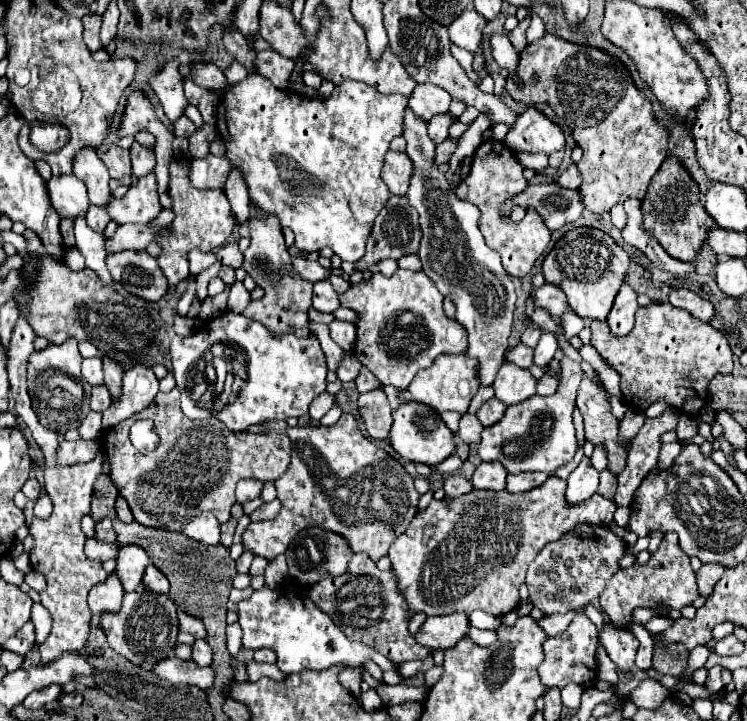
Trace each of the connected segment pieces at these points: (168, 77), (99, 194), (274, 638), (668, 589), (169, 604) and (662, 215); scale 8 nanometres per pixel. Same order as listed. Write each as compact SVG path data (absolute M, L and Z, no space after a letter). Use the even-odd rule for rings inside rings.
M168 60L156 76L150 78L150 88L156 92L156 96L162 102L164 114L170 122L176 122L182 114L184 108L188 106L188 100L184 98L184 88L182 88L182 74L178 68L178 60Z
M84 146L84 150L76 152L72 172L86 184L90 204L104 206L112 198L112 192L108 188L108 182L110 182L108 170L104 162L98 158L94 148Z
M264 586L256 590L248 600L238 604L238 622L244 630L244 648L272 648L278 656L278 668L284 674L296 674L302 670L326 670L338 664L346 668L364 668L366 662L376 662L384 672L386 684L402 682L402 676L394 670L394 664L388 658L376 654L376 650L364 644L352 644L332 622L332 618L328 618L328 614L312 604L306 586L296 586L298 594L292 600L288 600L284 590L286 588L270 590L268 586Z
M669 532L646 564L634 562L630 568L616 572L608 580L608 586L600 594L600 606L610 616L616 628L628 628L630 624L634 624L632 614L636 608L668 606L680 610L684 606L690 606L696 598L698 598L698 586L696 586L696 574L690 566L690 558L680 550L678 535Z
M150 590L124 594L122 610L118 614L102 616L102 630L114 652L130 660L134 666L150 670L156 662L172 656L178 644L180 628L176 604L168 598L168 594L154 594Z
M666 158L652 178L652 184L648 186L648 192L642 200L642 216L644 228L660 242L660 246L664 246L672 258L678 260L690 260L698 256L712 226L712 218L706 214L700 202L700 190L696 182L692 182L690 174L676 158Z

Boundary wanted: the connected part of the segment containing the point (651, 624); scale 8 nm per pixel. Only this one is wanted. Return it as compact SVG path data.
M653 617L645 625L645 629L651 634L655 635L666 630L670 627L675 621L663 617Z

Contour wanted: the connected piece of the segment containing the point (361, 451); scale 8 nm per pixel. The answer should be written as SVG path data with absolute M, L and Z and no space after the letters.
M342 414L334 426L296 426L284 432L292 440L292 462L284 478L276 480L282 510L274 520L250 522L242 534L244 548L272 560L288 548L300 530L318 526L348 538L354 554L364 552L374 562L386 556L390 544L418 514L420 494L402 464L364 438L350 414Z

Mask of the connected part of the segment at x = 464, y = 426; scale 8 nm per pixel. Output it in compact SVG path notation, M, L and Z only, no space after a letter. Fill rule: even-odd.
M464 414L462 420L460 420L458 436L460 436L466 444L478 444L482 430L484 430L484 426L478 422L478 418L476 418L474 414Z

